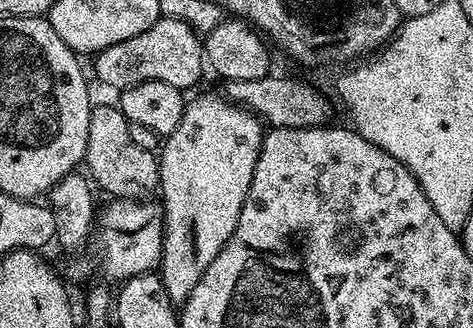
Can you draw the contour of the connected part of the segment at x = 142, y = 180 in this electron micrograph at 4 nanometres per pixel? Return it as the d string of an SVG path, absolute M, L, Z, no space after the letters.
M93 106L84 163L86 168L88 167L87 174L90 176L91 182L99 190L101 187L108 197L143 200L145 197L151 196L148 194L151 191L153 194L160 186L158 159L153 152L140 148L130 137L128 124L128 119L120 112L119 106Z

